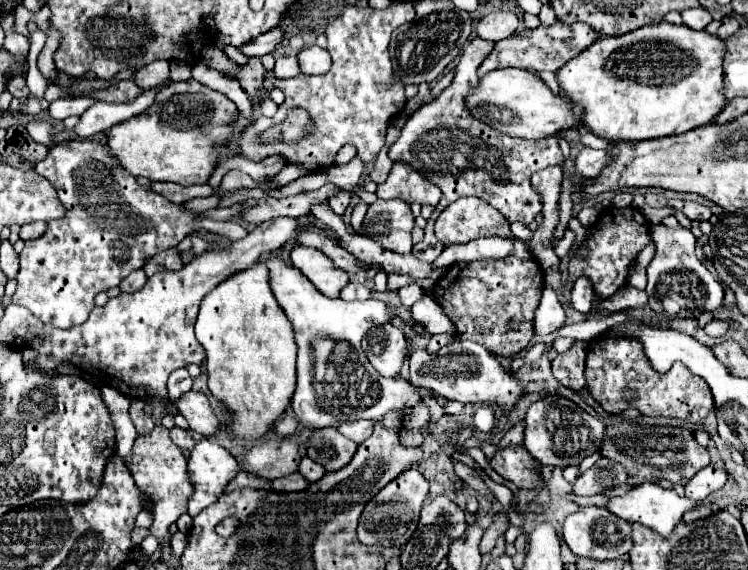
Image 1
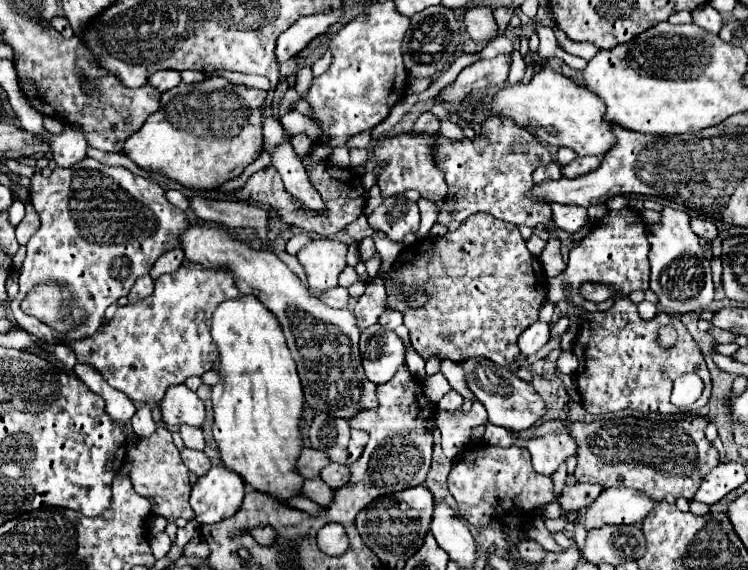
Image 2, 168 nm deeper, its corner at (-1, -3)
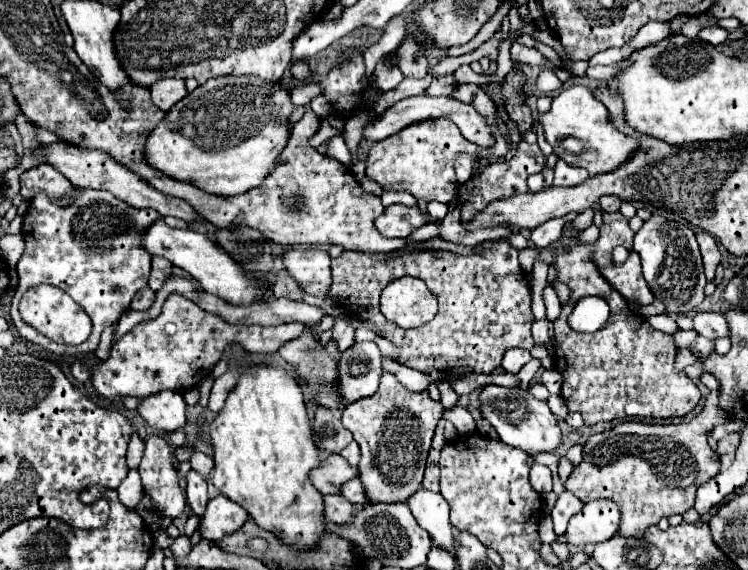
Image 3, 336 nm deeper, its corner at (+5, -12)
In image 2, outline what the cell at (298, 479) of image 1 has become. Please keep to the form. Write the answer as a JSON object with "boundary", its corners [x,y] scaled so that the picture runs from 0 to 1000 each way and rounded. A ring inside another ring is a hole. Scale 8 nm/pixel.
{"boundary":[[[412,840],[412,844],[406,844],[401,865],[406,872],[422,879],[425,886],[436,886],[439,879],[444,879],[444,858],[436,847],[430,847],[428,840]]]}

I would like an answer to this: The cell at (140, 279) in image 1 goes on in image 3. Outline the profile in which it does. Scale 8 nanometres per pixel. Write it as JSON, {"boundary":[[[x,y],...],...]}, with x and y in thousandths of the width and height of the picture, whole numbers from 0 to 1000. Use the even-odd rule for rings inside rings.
{"boundary":[[[190,505],[190,509],[179,519],[174,540],[176,540],[176,544],[198,544],[198,540],[203,537],[206,523],[209,523],[209,516],[206,516],[201,505]]]}

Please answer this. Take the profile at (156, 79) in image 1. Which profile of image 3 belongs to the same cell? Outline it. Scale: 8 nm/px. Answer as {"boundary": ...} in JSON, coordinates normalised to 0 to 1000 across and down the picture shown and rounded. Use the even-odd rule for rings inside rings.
{"boundary":[[[222,137],[222,140],[211,140],[211,147],[201,151],[203,161],[203,175],[214,193],[227,193],[238,175],[243,175],[251,158],[246,151],[243,140],[233,140],[233,137]]]}

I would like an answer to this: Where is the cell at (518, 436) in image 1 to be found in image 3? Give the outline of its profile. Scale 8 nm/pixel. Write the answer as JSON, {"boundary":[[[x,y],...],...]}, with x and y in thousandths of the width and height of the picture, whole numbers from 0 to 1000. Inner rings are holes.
{"boundary":[[[949,688],[941,719],[922,740],[888,744],[888,747],[861,744],[861,740],[832,740],[818,754],[789,765],[789,772],[781,779],[781,811],[773,814],[759,835],[757,860],[765,863],[770,874],[775,874],[781,884],[797,874],[821,877],[832,898],[832,916],[826,923],[829,940],[858,944],[864,926],[880,919],[882,909],[914,902],[928,888],[930,860],[944,842],[955,839],[955,832],[963,828],[963,800],[957,800],[957,793],[949,786],[947,758],[957,744],[971,740],[973,730],[968,730],[957,709],[960,709],[960,688]]]}

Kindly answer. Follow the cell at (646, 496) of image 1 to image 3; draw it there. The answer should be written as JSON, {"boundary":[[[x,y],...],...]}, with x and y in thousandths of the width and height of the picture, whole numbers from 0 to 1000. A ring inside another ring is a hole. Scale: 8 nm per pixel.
{"boundary":[[[794,877],[762,909],[757,944],[759,954],[783,958],[816,947],[826,933],[829,895],[818,877]]]}

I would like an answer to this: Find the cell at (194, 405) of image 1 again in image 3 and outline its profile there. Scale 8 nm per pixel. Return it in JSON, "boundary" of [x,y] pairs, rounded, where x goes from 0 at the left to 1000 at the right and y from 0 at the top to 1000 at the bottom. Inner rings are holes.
{"boundary":[[[209,688],[187,702],[184,726],[209,754],[238,754],[249,744],[249,705],[241,688]]]}

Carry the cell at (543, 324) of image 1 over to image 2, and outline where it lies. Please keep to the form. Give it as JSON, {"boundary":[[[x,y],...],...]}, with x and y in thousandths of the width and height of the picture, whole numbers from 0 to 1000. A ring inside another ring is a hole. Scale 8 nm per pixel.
{"boundary":[[[717,563],[711,567],[711,574],[706,574],[695,595],[693,595],[693,609],[698,616],[698,623],[714,623],[719,619],[730,602],[735,598],[735,567],[727,563]]]}

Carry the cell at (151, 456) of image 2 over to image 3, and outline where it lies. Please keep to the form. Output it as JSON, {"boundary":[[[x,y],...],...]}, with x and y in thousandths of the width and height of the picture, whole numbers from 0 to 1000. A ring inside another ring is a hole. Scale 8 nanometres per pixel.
{"boundary":[[[201,765],[195,772],[187,835],[193,863],[206,877],[209,895],[217,905],[235,909],[246,898],[249,874],[238,849],[238,825],[233,821],[230,789],[217,765]]]}

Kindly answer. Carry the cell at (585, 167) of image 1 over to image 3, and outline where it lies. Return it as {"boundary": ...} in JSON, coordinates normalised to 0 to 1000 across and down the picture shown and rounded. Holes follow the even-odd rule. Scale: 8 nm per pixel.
{"boundary":[[[746,281],[741,295],[741,323],[743,326],[773,326],[786,312],[786,302],[781,295],[759,291],[757,284]]]}

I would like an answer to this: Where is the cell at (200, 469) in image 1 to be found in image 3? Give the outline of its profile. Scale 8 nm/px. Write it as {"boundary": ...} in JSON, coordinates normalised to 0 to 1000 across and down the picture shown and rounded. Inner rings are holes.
{"boundary":[[[291,870],[278,881],[275,902],[267,912],[267,937],[275,947],[291,951],[307,933],[324,926],[329,912],[332,912],[332,898],[324,888],[305,877],[302,870]]]}

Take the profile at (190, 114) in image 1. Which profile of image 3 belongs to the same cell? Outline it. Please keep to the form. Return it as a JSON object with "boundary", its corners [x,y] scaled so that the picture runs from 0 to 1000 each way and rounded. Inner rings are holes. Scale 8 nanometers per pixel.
{"boundary":[[[291,133],[265,151],[257,165],[243,172],[214,214],[214,221],[201,235],[195,249],[195,281],[203,295],[217,305],[262,323],[265,330],[294,340],[316,344],[334,330],[342,330],[366,295],[372,274],[377,270],[385,242],[385,207],[393,196],[388,179],[388,158],[377,147],[358,147],[345,133]]]}

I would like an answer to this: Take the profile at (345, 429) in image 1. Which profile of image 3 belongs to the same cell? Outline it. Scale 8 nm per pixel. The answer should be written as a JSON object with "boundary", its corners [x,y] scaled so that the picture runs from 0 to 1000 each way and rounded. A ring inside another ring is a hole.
{"boundary":[[[471,775],[471,779],[465,779],[457,793],[455,793],[471,818],[476,818],[479,811],[481,811],[481,786],[479,786],[479,775]]]}

